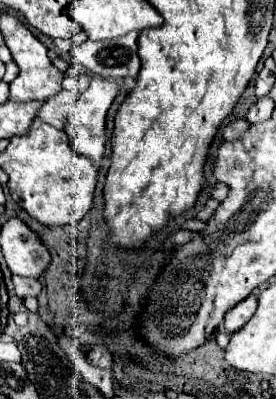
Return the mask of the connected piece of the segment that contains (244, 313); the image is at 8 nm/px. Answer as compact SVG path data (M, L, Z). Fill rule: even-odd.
M250 294L242 302L238 302L232 310L228 310L228 314L224 318L224 330L230 332L230 334L236 332L236 330L240 330L252 318L252 314L256 312L256 302L258 302L256 296Z

